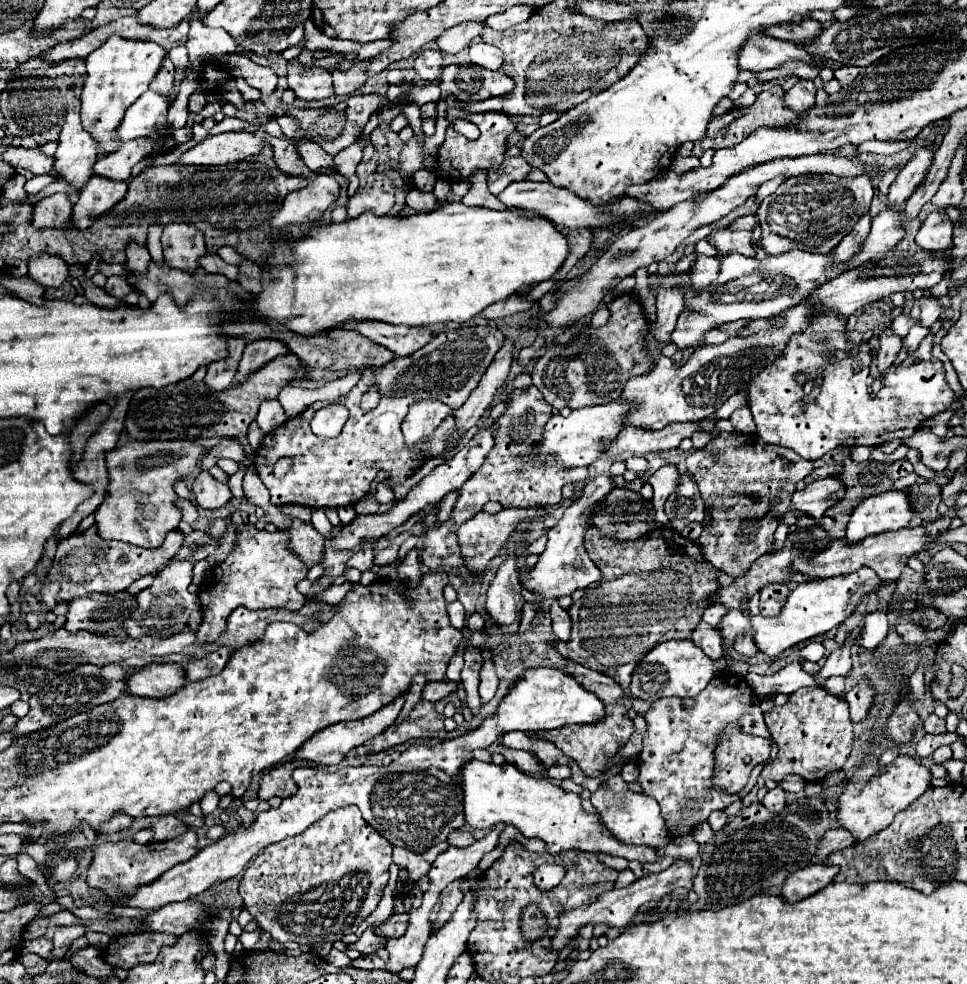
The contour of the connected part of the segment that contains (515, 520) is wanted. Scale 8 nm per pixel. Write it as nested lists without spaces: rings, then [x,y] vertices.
[[[502,509],[500,513],[492,515],[492,513],[486,513],[486,511],[480,511],[476,513],[470,521],[466,521],[464,525],[460,525],[458,529],[458,543],[460,543],[460,551],[462,551],[462,557],[464,557],[464,567],[476,575],[480,575],[486,567],[486,563],[496,557],[500,553],[500,549],[510,541],[512,533],[518,531],[524,521],[530,521],[530,519],[536,519],[540,513],[538,511],[528,511],[528,509]]]

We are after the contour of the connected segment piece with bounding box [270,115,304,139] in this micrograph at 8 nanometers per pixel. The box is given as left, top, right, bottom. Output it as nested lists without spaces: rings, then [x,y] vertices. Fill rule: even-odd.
[[[272,115],[270,117],[270,121],[276,121],[280,127],[282,127],[282,133],[286,135],[286,137],[300,137],[300,135],[304,135],[304,131],[302,129],[298,129],[298,123],[292,119],[292,117],[288,117],[288,115],[282,115],[282,117],[276,117],[276,115]]]

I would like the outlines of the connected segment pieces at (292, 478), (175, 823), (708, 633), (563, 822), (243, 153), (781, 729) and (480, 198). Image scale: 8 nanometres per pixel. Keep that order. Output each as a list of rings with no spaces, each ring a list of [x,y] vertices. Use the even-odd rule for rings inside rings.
[[[460,327],[456,331],[438,333],[426,347],[418,349],[416,353],[396,357],[392,363],[388,363],[388,367],[380,367],[380,371],[362,373],[356,387],[336,401],[350,411],[350,417],[338,437],[318,439],[310,431],[310,419],[318,409],[322,409],[320,401],[268,433],[256,451],[254,467],[264,485],[270,489],[272,505],[354,505],[370,491],[378,469],[388,473],[386,483],[404,483],[418,467],[424,465],[424,461],[444,451],[446,437],[454,429],[454,415],[448,415],[428,441],[408,449],[400,431],[408,407],[422,399],[440,399],[452,409],[462,407],[502,347],[502,341],[504,337],[496,327]],[[372,383],[380,383],[382,399],[376,409],[364,413],[360,399]],[[284,455],[294,457],[294,465],[284,479],[276,479],[272,467],[276,459]]]
[[[162,815],[162,817],[154,819],[154,823],[148,829],[154,833],[156,841],[168,841],[168,839],[182,835],[188,827],[174,815]]]
[[[700,623],[694,633],[692,633],[692,641],[710,657],[710,659],[720,659],[722,657],[722,637],[708,625],[708,623]]]
[[[468,761],[460,769],[460,779],[464,791],[464,817],[470,827],[486,829],[500,821],[512,823],[524,833],[524,837],[538,837],[546,841],[548,853],[580,849],[590,853],[602,851],[626,859],[636,859],[640,863],[656,859],[656,851],[652,847],[624,845],[614,839],[600,823],[598,815],[590,815],[582,809],[580,797],[576,793],[564,793],[552,781],[530,777],[528,773],[516,769],[512,763],[494,765],[482,761]]]
[[[244,131],[208,135],[196,147],[184,151],[178,159],[178,165],[226,165],[244,161],[250,155],[260,153],[262,147],[264,139]]]
[[[802,687],[802,689],[794,691],[784,705],[772,707],[770,711],[766,711],[764,721],[766,721],[766,727],[768,727],[774,743],[778,745],[776,759],[768,761],[762,769],[764,779],[782,781],[784,775],[794,773],[794,775],[800,775],[806,781],[822,781],[828,773],[842,769],[842,765],[846,763],[846,759],[850,755],[850,749],[852,749],[852,721],[850,721],[850,715],[848,715],[848,703],[846,703],[844,697],[832,695],[824,687]]]
[[[474,173],[470,177],[470,183],[472,183],[472,189],[468,191],[466,197],[462,197],[464,205],[484,205],[490,209],[506,209],[504,203],[500,203],[500,199],[488,191],[486,173]]]

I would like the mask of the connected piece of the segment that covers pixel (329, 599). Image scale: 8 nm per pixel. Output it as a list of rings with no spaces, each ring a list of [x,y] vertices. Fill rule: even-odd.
[[[344,581],[342,585],[330,585],[328,589],[324,589],[322,593],[316,593],[312,599],[320,599],[322,603],[328,603],[328,605],[336,605],[340,603],[340,599],[344,599],[344,595],[350,591],[348,589],[348,581]]]

